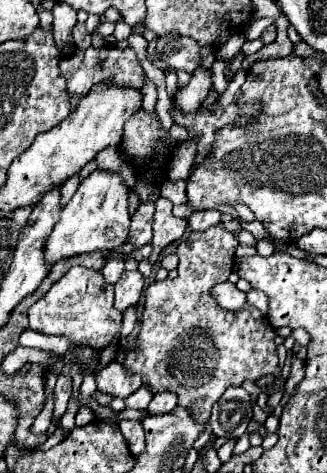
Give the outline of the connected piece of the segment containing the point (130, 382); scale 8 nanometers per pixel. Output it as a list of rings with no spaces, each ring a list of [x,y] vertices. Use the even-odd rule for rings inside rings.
[[[110,363],[96,373],[96,387],[100,393],[110,393],[112,397],[126,399],[142,385],[140,377],[128,377],[120,363]]]

